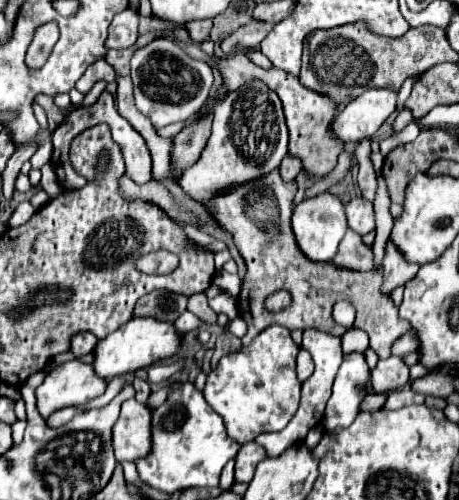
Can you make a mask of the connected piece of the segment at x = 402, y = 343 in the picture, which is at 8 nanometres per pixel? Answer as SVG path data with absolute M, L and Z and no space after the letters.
M410 331L405 333L402 337L395 341L392 346L392 355L402 356L406 352L415 351L418 346L417 341L411 337Z

